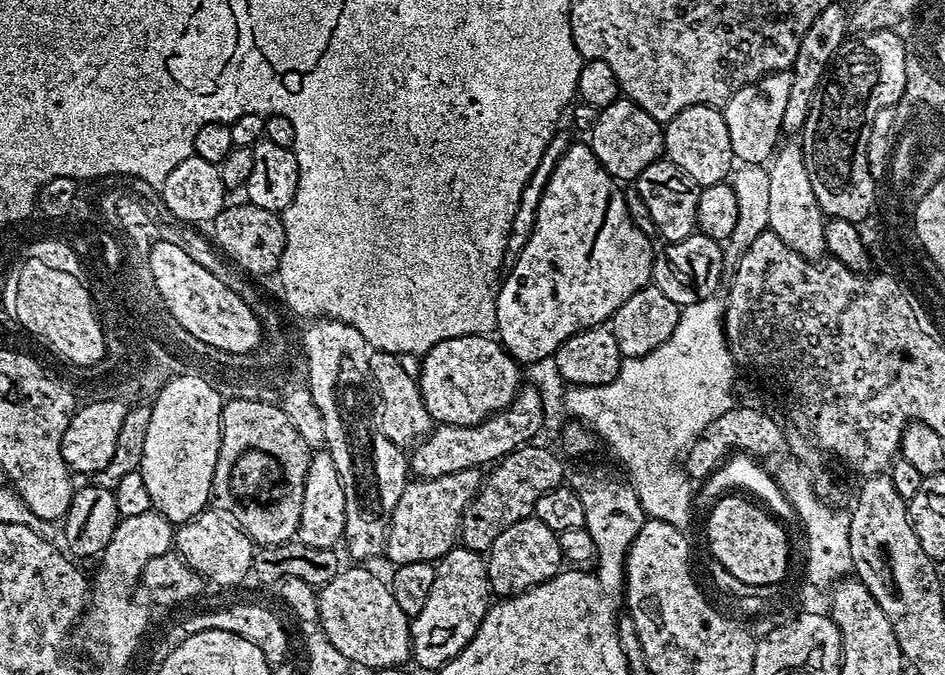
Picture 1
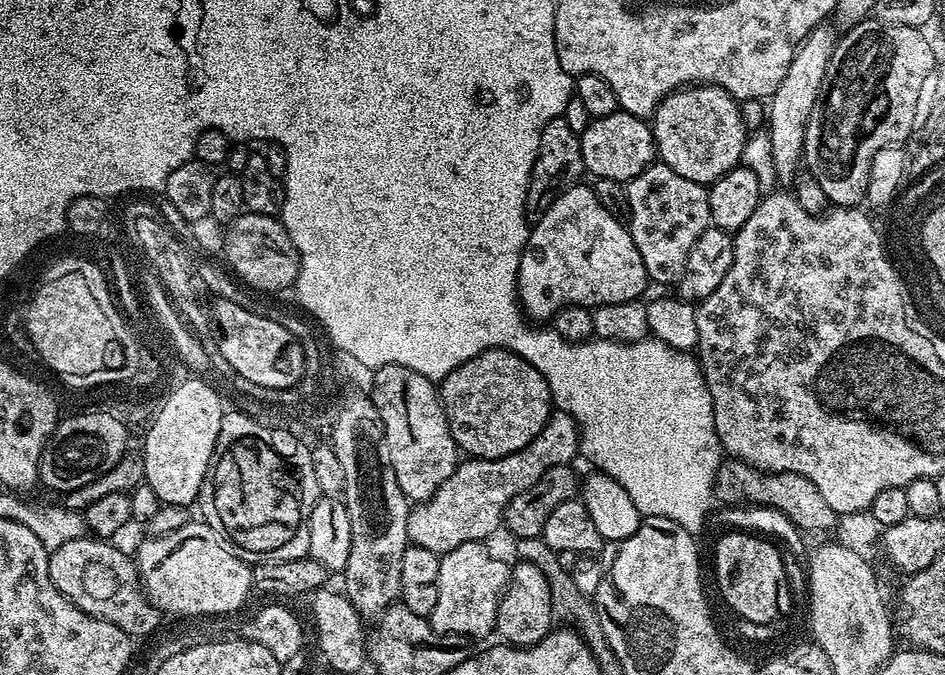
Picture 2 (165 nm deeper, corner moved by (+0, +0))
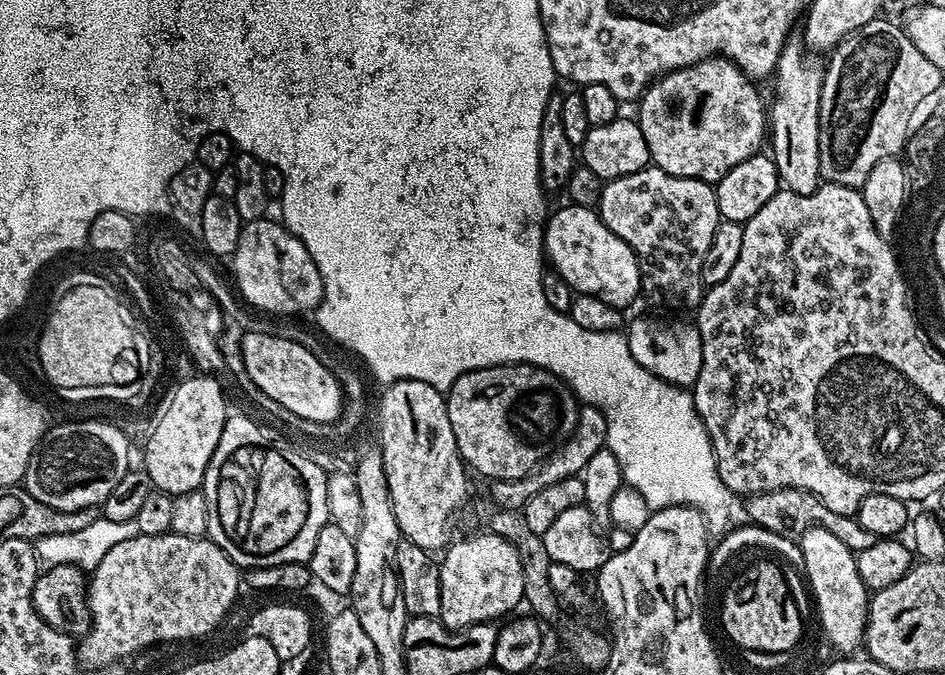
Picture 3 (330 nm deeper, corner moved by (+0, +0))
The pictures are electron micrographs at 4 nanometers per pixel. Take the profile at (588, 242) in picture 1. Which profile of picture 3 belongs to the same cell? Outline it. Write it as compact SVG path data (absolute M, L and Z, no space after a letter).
M571 202L565 203L565 208L560 208L556 213L547 217L544 225L544 254L547 263L550 265L551 271L557 272L561 278L571 286L573 293L583 294L585 296L593 296L594 298L602 298L602 302L610 302L610 306L624 310L627 304L632 304L641 295L640 290L640 262L637 260L634 250L630 250L630 246L626 246L626 242L622 242L622 238L618 238L618 234L614 234L614 230L607 228L602 222L599 211L596 208L583 208Z

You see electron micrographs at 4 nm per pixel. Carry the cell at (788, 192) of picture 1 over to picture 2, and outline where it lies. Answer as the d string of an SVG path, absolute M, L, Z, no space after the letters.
M835 27L813 28L810 35L796 49L794 62L790 62L786 78L782 78L782 86L778 86L778 90L774 90L774 94L767 101L766 131L770 138L771 149L774 150L777 185L791 185L801 171L806 126L810 122L814 102L818 102L818 90L822 90L822 78L826 78L826 66L830 66L830 58L836 49L837 39L838 32Z

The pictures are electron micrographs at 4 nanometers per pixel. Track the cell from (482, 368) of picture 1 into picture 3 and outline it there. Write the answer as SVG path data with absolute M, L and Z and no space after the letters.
M495 364L463 372L447 389L446 399L460 457L473 473L481 472L492 482L530 474L576 428L578 401L571 388L533 364Z

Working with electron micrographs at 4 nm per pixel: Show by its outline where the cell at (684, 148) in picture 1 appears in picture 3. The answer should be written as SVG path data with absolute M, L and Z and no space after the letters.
M711 56L708 60L699 60L698 63L690 65L689 68L679 68L677 72L667 73L655 82L648 85L643 96L638 101L640 116L638 123L642 130L642 138L646 138L646 146L652 155L651 163L657 168L666 170L666 174L674 174L682 178L694 178L695 180L705 180L707 184L716 185L724 175L738 162L746 162L746 158L757 155L761 151L760 143L766 140L766 104L760 101L760 92L755 88L753 81L744 75L743 70L732 60L725 60L723 56Z

